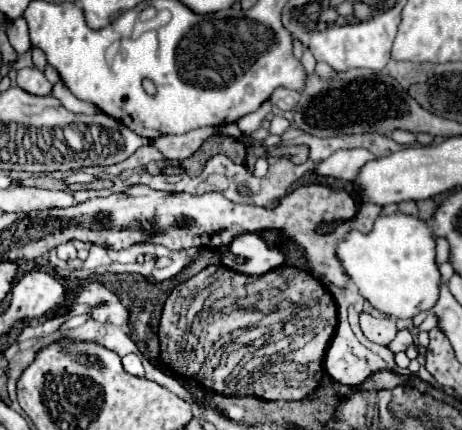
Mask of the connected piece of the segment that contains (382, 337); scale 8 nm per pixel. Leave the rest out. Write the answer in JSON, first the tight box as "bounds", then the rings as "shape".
{"bounds":[360,313,394,343],"shape":[[[362,313],[360,327],[364,335],[376,343],[390,343],[394,339],[394,319],[392,317],[374,319],[368,313]]]}

